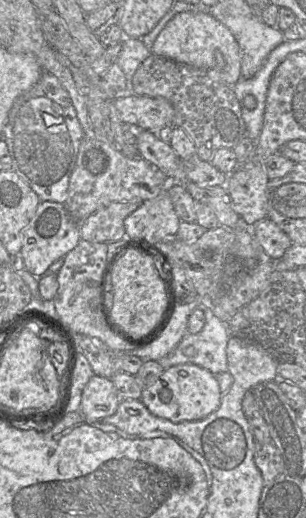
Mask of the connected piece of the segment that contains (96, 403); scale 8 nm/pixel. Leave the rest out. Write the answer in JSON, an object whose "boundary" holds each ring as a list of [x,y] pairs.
{"boundary":[[[93,375],[82,392],[80,413],[89,420],[112,416],[120,404],[111,379]]]}

